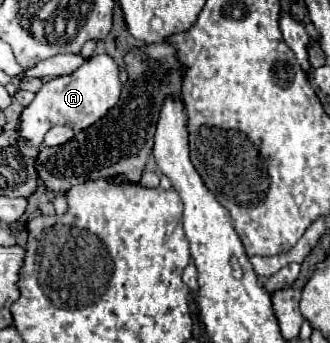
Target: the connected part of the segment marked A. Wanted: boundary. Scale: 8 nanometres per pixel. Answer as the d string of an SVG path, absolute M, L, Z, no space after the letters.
M94 54L76 72L48 80L36 94L34 102L22 110L20 130L18 130L20 136L26 138L30 144L40 146L46 132L54 124L70 126L74 132L80 132L80 130L92 126L120 100L122 82L120 82L118 74L120 74L120 68L112 56Z

